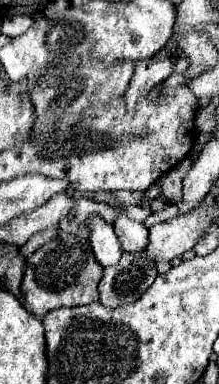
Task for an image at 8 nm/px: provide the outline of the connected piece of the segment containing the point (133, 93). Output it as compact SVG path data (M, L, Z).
M154 55L152 59L142 59L136 63L136 71L130 79L130 87L126 91L126 107L132 109L136 107L136 101L142 93L150 91L152 87L156 87L158 83L166 81L172 71L176 67L176 59L174 57L162 57L162 55Z

